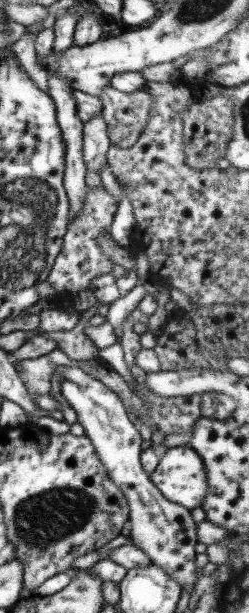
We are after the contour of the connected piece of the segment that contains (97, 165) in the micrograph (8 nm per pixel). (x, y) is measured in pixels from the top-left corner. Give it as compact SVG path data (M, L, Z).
M102 114L83 122L83 160L87 171L101 173L107 164L107 153L111 146L108 127Z

